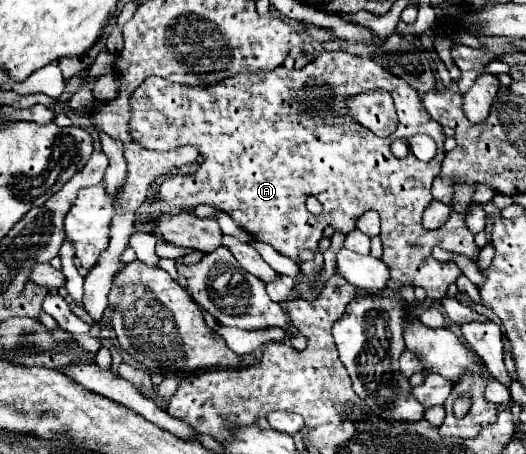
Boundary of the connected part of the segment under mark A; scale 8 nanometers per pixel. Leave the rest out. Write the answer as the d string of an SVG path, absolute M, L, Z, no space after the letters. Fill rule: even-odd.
M340 51L340 53L320 53L320 55L314 57L304 69L276 67L274 71L264 73L264 85L268 85L268 89L272 89L272 93L276 93L276 109L274 109L274 105L266 105L266 101L260 97L260 93L258 93L258 81L256 81L256 77L254 77L252 73L238 73L238 75L226 77L226 79L222 79L222 81L218 81L218 83L212 83L212 85L206 85L206 87L188 87L188 85L180 85L180 83L170 83L170 81L166 81L166 79L162 79L162 77L148 77L148 79L134 91L134 95L130 97L130 105L132 105L130 129L132 129L132 135L134 135L134 141L136 141L136 143L140 143L140 145L147 149L160 152L174 151L179 147L192 143L192 145L196 145L196 147L200 149L200 153L206 157L206 161L200 165L198 173L194 173L194 175L174 175L174 177L170 177L168 181L164 181L164 183L160 185L160 197L162 197L162 201L168 203L170 207L196 207L196 205L200 205L200 203L212 205L212 207L216 207L218 211L228 213L228 215L234 219L234 223L240 225L244 231L248 231L256 241L262 241L262 243L272 245L278 253L290 257L290 259L296 261L296 263L298 263L300 251L304 251L304 249L312 249L312 251L316 251L316 255L320 255L316 243L322 239L322 231L324 231L326 225L332 225L336 231L350 233L350 231L356 227L356 221L358 221L368 209L372 209L372 211L376 211L376 213L380 215L380 219L382 219L382 231L380 231L380 239L382 239L382 243L384 243L382 261L384 261L386 267L390 269L390 287L392 287L392 289L400 289L404 283L412 283L414 287L426 289L428 299L440 301L440 299L446 295L446 289L448 289L452 283L456 283L456 279L462 275L462 271L458 269L456 263L450 263L450 261L448 261L448 263L440 263L440 261L436 261L436 259L432 257L432 249L434 249L434 247L442 247L444 251L468 255L470 259L478 261L478 247L476 247L476 243L474 243L472 233L468 231L468 227L466 227L466 223L464 223L464 211L466 211L466 207L470 205L474 191L472 191L472 187L468 187L468 185L456 185L458 203L456 203L456 211L454 211L454 215L448 219L448 223L446 223L444 227L436 229L436 231L428 231L428 229L422 227L422 213L424 213L424 209L426 209L426 207L430 205L430 201L432 201L432 193L430 193L432 181L434 181L434 177L440 173L440 165L442 165L442 159L444 159L444 139L446 139L446 135L444 135L442 125L436 123L436 121L430 117L430 113L424 109L418 91L416 91L414 87L410 87L404 79L398 79L398 77L394 77L392 73L388 73L386 69L382 69L376 61L370 61L368 57L354 57L354 55L342 53L342 51ZM304 89L316 89L316 101L300 101L300 93L304 93ZM368 89L386 89L386 91L390 91L390 95L392 95L392 99L394 99L394 103L396 103L396 107L398 107L398 119L400 119L398 129L396 129L390 137L386 137L386 139L376 137L372 131L364 129L362 125L358 125L356 121L352 121L352 119L348 117L346 99L348 99L350 95L358 95L358 93L368 91ZM416 133L426 133L426 135L430 135L430 137L436 141L436 145L438 145L436 157L434 157L432 161L424 163L424 161L418 161L418 159L414 157L414 153L410 151L404 159L396 159L396 157L392 155L392 151L390 151L390 145L392 145L396 139L408 141L410 135L416 135ZM308 195L314 195L314 197L322 203L322 207L324 207L324 213L322 213L322 215L316 217L316 215L312 215L312 213L306 211L306 199L302 199L302 197L308 197Z

